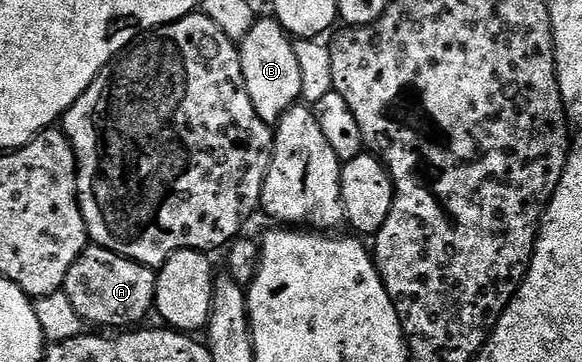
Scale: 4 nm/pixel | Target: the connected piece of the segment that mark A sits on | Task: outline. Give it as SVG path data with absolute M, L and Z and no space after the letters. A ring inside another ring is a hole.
M96 244L86 245L85 251L77 257L75 264L67 272L63 292L67 300L71 300L71 308L80 316L82 323L93 328L105 328L101 326L121 326L117 328L133 328L148 316L149 310L154 309L157 301L157 275L154 267L144 266L130 258L124 258L122 254L111 252L107 248Z

